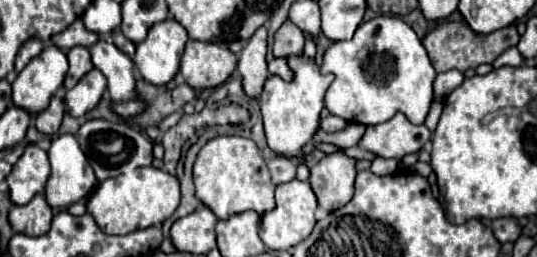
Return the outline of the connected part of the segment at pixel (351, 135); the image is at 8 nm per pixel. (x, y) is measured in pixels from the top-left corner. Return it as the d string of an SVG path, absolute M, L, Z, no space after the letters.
M348 124L342 132L334 132L334 134L322 132L322 128L318 126L318 132L316 132L314 140L316 142L334 144L338 148L350 148L350 146L356 146L360 142L360 138L364 136L364 132L366 132L366 126L364 124Z

